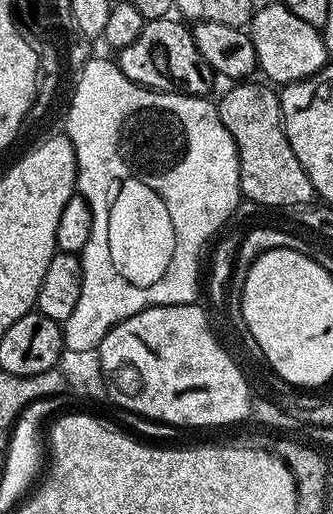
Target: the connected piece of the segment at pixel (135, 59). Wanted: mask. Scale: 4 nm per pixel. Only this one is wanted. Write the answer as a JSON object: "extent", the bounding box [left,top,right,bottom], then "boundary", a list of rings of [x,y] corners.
{"extent":[115,17,215,96],"boundary":[[[173,17],[150,19],[132,45],[118,50],[115,62],[125,77],[151,90],[174,91],[176,94],[206,96],[215,74],[197,51],[190,28]]]}

